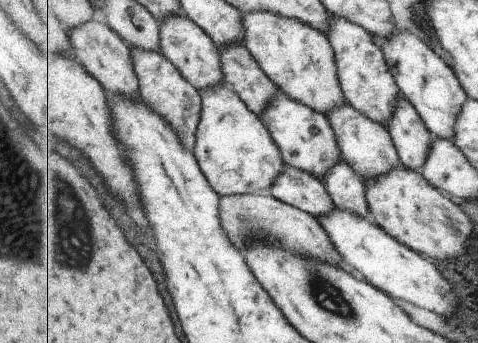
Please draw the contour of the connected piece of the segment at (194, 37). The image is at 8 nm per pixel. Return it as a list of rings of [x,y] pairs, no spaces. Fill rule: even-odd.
[[[185,14],[167,16],[163,22],[160,22],[160,26],[163,53],[183,74],[185,80],[189,80],[197,90],[213,88],[217,84],[226,84],[225,74],[223,74],[223,68],[221,68],[220,48],[201,26],[197,26]]]

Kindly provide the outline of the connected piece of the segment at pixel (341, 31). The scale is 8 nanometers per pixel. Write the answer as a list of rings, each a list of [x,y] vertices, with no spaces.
[[[331,15],[329,26],[329,40],[335,50],[339,80],[341,88],[345,92],[345,98],[353,108],[369,116],[373,122],[379,122],[388,127],[389,122],[395,116],[397,98],[402,95],[401,88],[389,70],[389,62],[385,58],[385,52],[374,36],[371,36],[365,28],[353,24],[347,18]]]

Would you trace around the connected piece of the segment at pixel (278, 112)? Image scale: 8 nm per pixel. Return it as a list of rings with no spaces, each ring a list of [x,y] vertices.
[[[279,89],[277,98],[273,98],[269,108],[260,117],[269,132],[272,133],[277,146],[281,148],[281,154],[287,165],[322,179],[339,160],[343,160],[337,136],[333,132],[333,126],[329,122],[328,116],[319,114],[317,110],[293,100],[283,90]]]

